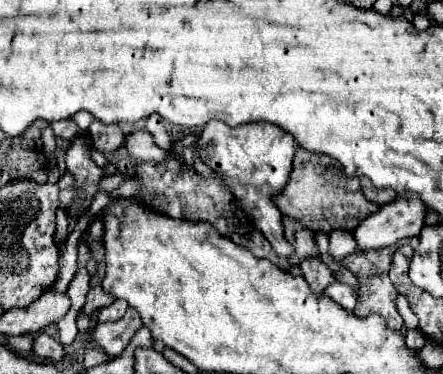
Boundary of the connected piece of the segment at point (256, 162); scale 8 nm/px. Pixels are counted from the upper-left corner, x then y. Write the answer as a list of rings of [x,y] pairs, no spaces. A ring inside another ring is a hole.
[[[210,120],[200,134],[200,142],[196,146],[198,156],[204,164],[216,170],[232,188],[234,198],[248,214],[252,224],[264,234],[264,238],[272,244],[278,256],[292,258],[294,246],[284,236],[282,212],[274,206],[272,196],[280,192],[282,186],[288,182],[288,174],[292,170],[292,158],[298,144],[286,130],[274,126],[272,122],[250,122],[242,126],[226,126],[226,122]]]

